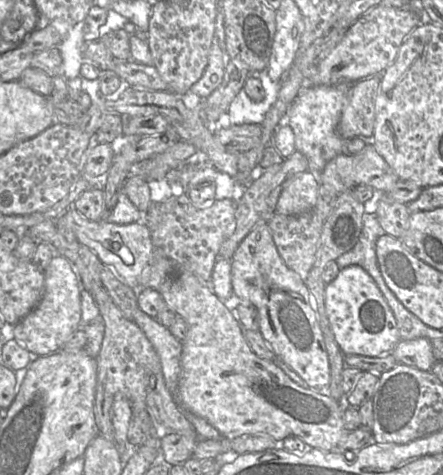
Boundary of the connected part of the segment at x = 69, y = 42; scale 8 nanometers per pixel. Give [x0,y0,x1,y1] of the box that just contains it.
[50,20,87,80]

